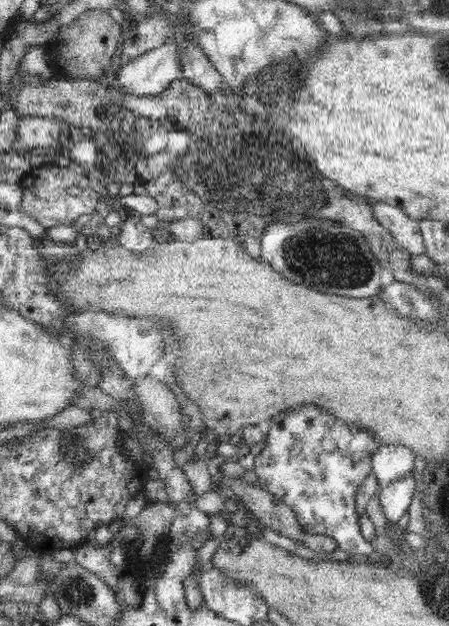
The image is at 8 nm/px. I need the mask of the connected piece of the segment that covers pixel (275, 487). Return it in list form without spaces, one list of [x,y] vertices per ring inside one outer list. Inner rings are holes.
[[[317,405],[293,407],[293,411],[283,411],[268,420],[263,449],[254,457],[254,471],[259,485],[265,491],[281,499],[294,510],[298,523],[309,534],[332,537],[336,548],[343,553],[350,553],[353,559],[371,560],[374,547],[365,541],[360,530],[355,493],[364,479],[372,473],[372,458],[380,443],[371,431],[362,430],[347,422],[342,422],[335,415]]]

